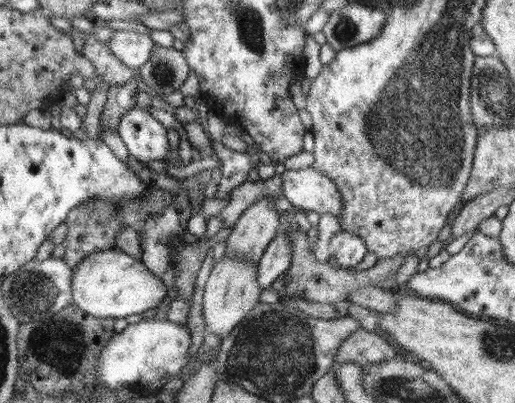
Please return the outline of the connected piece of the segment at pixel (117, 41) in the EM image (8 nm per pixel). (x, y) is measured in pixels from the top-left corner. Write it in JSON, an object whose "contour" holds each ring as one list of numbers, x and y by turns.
{"contour":[[117,31,107,45,113,54,130,69,139,69,153,56,156,43,148,34]]}

